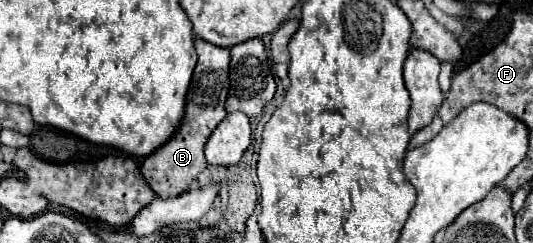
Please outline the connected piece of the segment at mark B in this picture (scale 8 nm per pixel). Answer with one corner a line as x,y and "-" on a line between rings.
195,37
195,49
197,49
199,61
195,65
193,79
187,91
185,115
179,123
179,129
167,143
163,143
159,149
155,149
151,155
147,155
141,161
143,177
151,183
151,189
159,197
181,195
193,185
193,179
197,179
197,175
207,167
207,161
203,157
203,147
211,131
225,117
223,105
229,91
229,49
215,47
213,43
207,43
199,37

